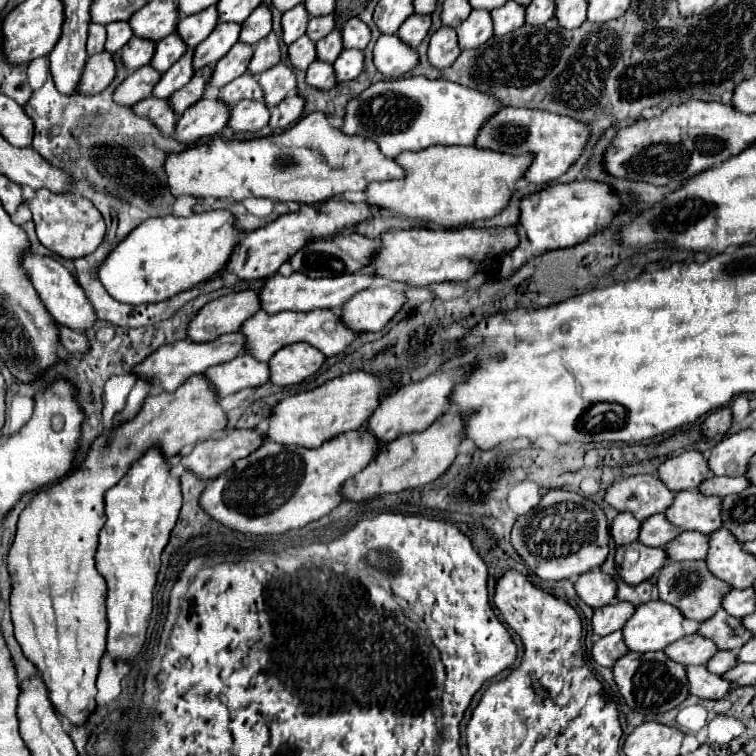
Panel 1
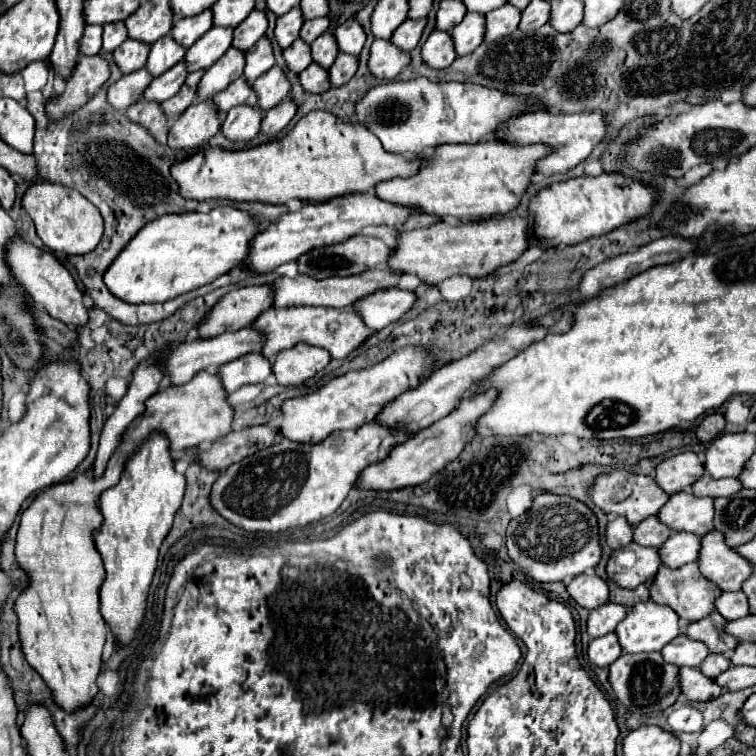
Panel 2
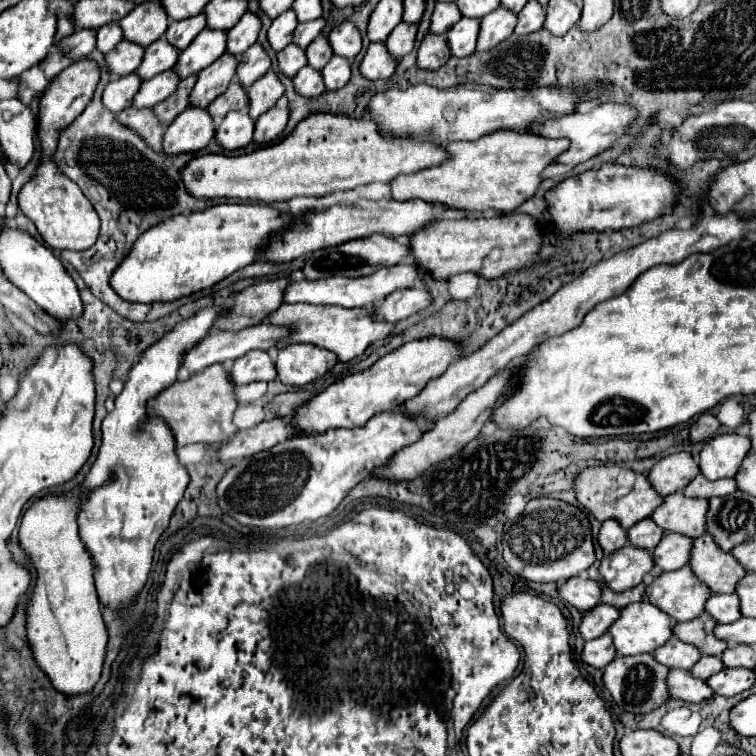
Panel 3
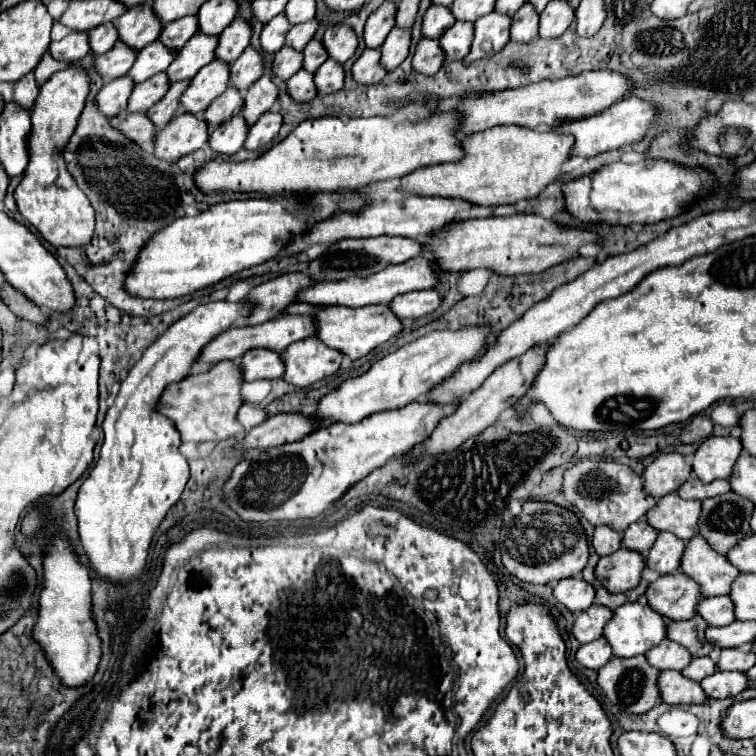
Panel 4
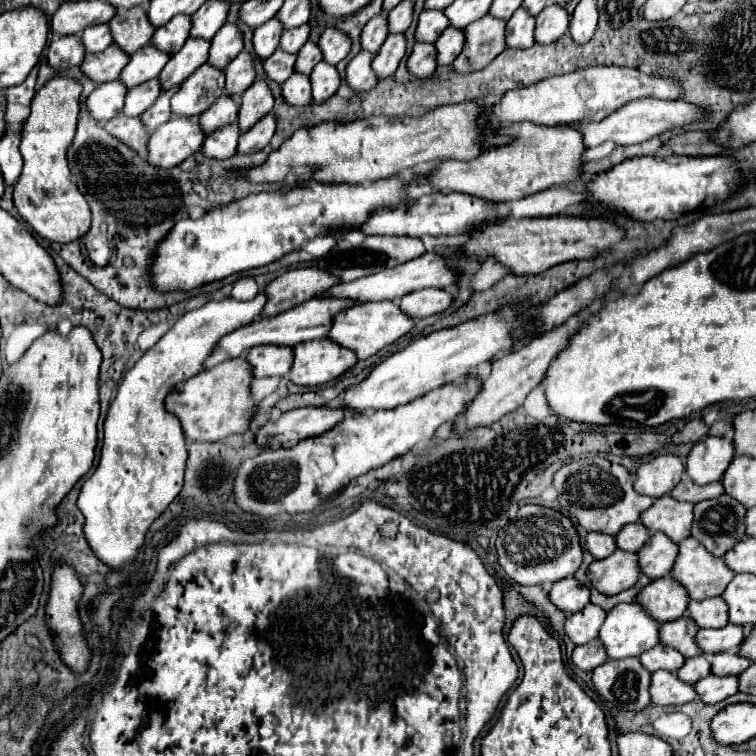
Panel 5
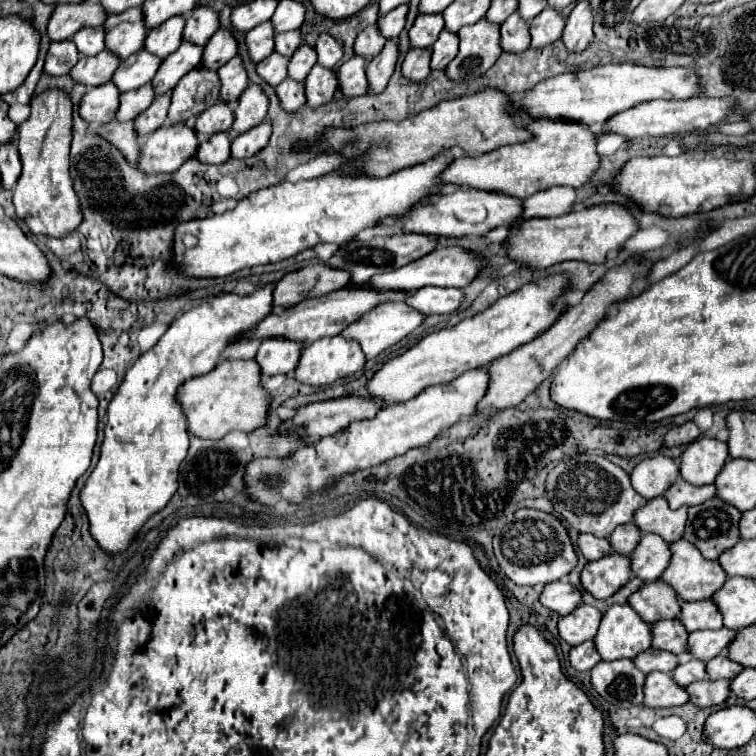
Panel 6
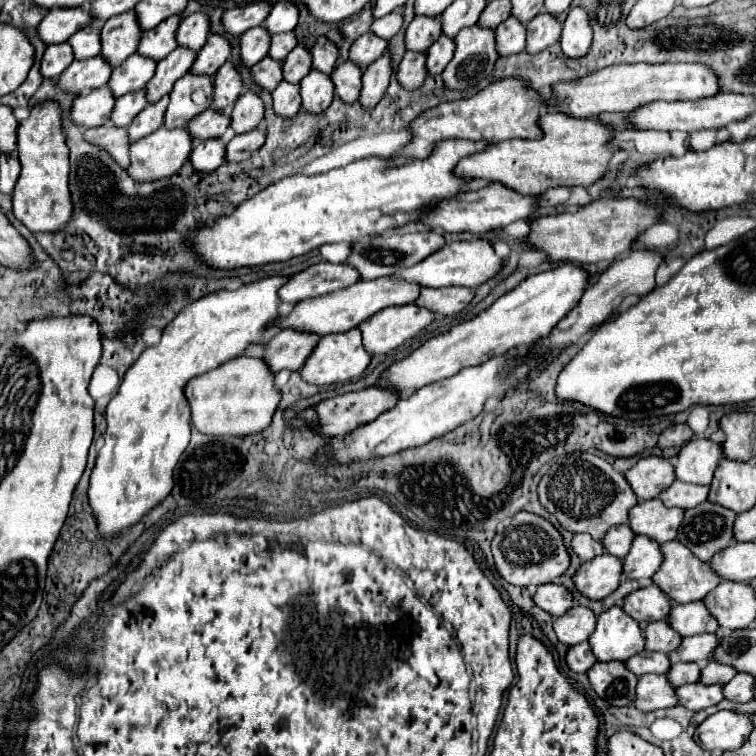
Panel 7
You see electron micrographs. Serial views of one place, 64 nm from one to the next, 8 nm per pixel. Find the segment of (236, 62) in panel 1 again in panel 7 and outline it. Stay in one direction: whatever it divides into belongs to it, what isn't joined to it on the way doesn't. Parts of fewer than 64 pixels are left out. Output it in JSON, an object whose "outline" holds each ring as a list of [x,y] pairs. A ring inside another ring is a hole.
{"outline":[[[186,74],[174,84],[170,92],[170,104],[164,114],[166,128],[182,128],[192,116],[198,116],[210,108],[212,100],[212,78]]]}

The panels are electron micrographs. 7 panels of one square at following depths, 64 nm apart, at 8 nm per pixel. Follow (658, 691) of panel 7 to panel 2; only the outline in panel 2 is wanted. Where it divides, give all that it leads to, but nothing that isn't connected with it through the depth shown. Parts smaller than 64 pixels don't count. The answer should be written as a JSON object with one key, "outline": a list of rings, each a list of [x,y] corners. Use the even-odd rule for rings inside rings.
{"outline":[[[680,668],[678,680],[680,680],[680,690],[688,700],[706,702],[722,694],[722,688],[718,688],[718,684],[712,678],[700,676],[700,670],[696,668]]]}

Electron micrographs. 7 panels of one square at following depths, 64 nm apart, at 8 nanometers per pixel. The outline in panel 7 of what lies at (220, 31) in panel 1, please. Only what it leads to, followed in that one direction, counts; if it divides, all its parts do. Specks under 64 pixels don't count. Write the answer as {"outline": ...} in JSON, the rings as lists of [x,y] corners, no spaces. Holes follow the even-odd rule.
{"outline":[[[176,48],[164,60],[160,60],[156,64],[156,72],[154,72],[150,84],[146,86],[148,104],[154,104],[162,96],[170,94],[176,80],[180,80],[190,70],[194,58],[196,58],[196,52],[188,52],[188,48]]]}

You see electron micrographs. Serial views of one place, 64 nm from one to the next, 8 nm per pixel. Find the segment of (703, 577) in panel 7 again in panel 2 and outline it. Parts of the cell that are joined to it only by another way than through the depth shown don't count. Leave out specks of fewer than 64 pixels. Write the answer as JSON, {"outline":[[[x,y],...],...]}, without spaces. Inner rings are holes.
{"outline":[[[712,530],[700,540],[698,570],[706,580],[714,582],[720,590],[738,592],[740,584],[750,576],[754,568],[734,548],[728,548],[724,544],[720,532]]]}

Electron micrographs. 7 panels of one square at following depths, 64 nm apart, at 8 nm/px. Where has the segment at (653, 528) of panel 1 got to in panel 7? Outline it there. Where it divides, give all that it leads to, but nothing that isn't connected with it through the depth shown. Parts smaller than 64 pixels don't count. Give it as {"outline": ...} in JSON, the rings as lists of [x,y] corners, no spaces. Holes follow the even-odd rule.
{"outline":[[[620,524],[620,526],[612,526],[606,532],[606,536],[602,538],[602,546],[604,546],[604,552],[624,560],[632,540],[634,540],[634,532],[626,524]]]}

